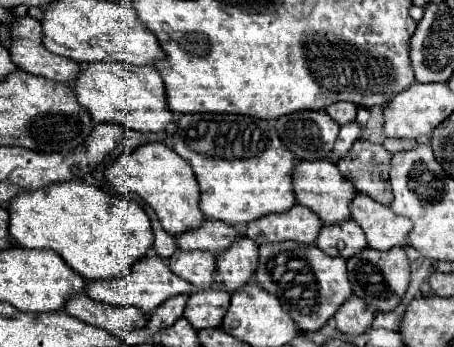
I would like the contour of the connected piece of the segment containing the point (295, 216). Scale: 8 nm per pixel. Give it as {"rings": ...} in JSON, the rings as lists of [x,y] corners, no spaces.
{"rings":[[[294,205],[286,213],[274,213],[256,221],[248,223],[246,235],[262,245],[262,243],[280,243],[280,241],[298,241],[298,243],[314,243],[322,221],[318,215],[302,205]]]}

